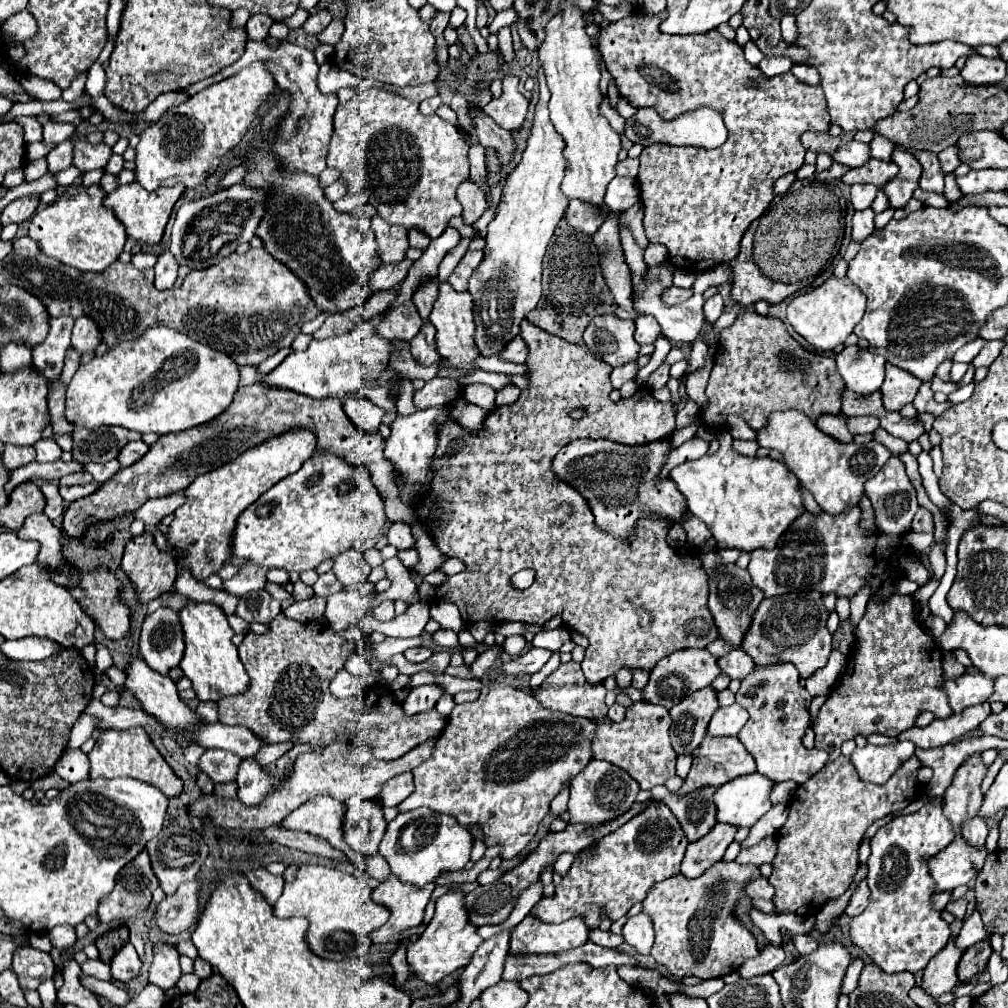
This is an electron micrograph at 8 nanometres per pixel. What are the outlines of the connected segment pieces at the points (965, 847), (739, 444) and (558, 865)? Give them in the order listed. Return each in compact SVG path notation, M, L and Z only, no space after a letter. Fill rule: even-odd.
M956 838L946 850L930 858L930 874L936 880L938 892L968 884L982 870L986 856L986 848L974 848L964 838Z
M734 440L734 450L748 454L748 456L754 456L758 450L758 444L754 440Z
M570 852L560 854L554 864L554 871L564 877L574 862L575 855Z

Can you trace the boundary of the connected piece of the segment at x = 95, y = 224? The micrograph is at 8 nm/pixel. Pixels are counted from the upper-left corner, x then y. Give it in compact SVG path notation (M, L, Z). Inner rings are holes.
M70 186L54 204L34 214L28 236L38 242L38 248L46 256L66 266L82 272L102 272L118 260L126 242L124 226L118 222L116 214L102 204L104 198L106 192L100 186Z

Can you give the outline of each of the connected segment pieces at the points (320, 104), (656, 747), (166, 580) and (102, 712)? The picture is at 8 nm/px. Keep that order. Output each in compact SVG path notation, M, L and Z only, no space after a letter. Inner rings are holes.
M248 40L246 50L236 64L230 64L228 68L220 70L218 74L186 87L183 92L194 95L214 84L214 82L218 82L218 80L234 76L238 70L246 68L248 64L252 64L256 60L266 62L266 70L274 76L280 90L292 90L292 102L290 102L288 114L282 120L280 136L272 146L274 154L282 160L282 164L286 164L286 170L290 170L290 172L292 170L304 170L312 176L318 176L326 168L328 142L330 142L330 136L332 136L332 118L334 118L334 112L336 112L336 106L338 106L338 96L336 94L322 94L318 90L318 84L316 84L318 64L314 60L312 50L308 50L304 46L298 46L298 44L290 44L286 40L280 42L276 48L268 46L266 40L262 40L262 42Z
M636 702L628 708L626 718L622 722L598 722L592 738L594 758L606 760L610 764L626 770L642 790L650 790L656 784L664 784L668 778L676 774L676 754L670 750L670 714L668 708L660 704L644 704Z
M142 532L126 542L122 570L136 584L142 602L172 590L178 576L178 562L172 554L156 548L152 532Z
M92 700L84 712L96 718L96 730L126 730L126 728L150 724L164 736L162 726L144 710L130 710L130 708L120 708L120 706L108 708L100 700Z

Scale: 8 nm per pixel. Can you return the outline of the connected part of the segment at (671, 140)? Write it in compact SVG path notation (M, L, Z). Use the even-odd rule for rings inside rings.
M640 108L636 112L634 118L626 120L626 138L630 138L634 144L642 144L642 146L650 146L650 144L670 144L670 146L694 146L694 148L718 148L726 142L728 138L728 130L726 124L720 116L720 112L712 110L712 108L698 108L686 114L676 116L674 120L662 120L658 112L650 110L650 108Z

